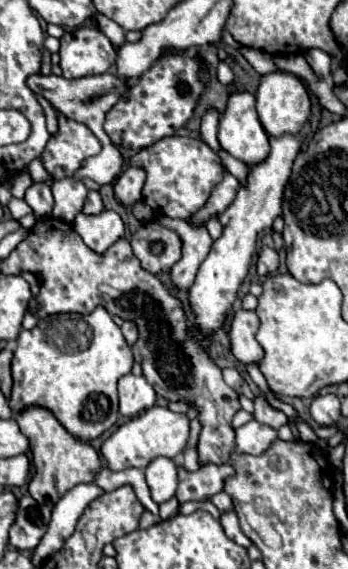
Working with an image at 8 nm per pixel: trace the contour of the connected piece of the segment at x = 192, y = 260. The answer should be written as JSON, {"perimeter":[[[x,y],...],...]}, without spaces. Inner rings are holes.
{"perimeter":[[[160,216],[160,224],[176,230],[182,240],[182,257],[170,269],[170,280],[176,290],[186,290],[192,286],[192,280],[208,256],[208,248],[212,246],[212,238],[206,226],[192,226],[188,220],[174,220],[168,216]]]}

